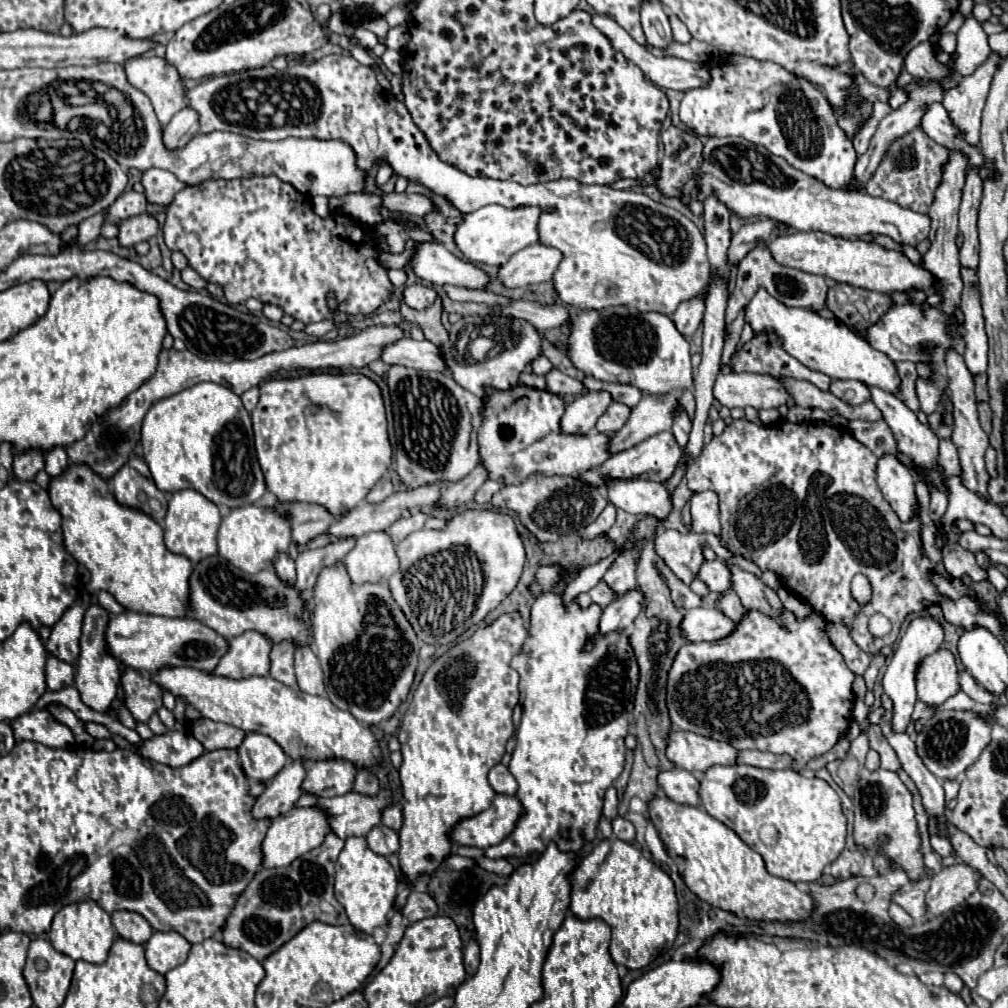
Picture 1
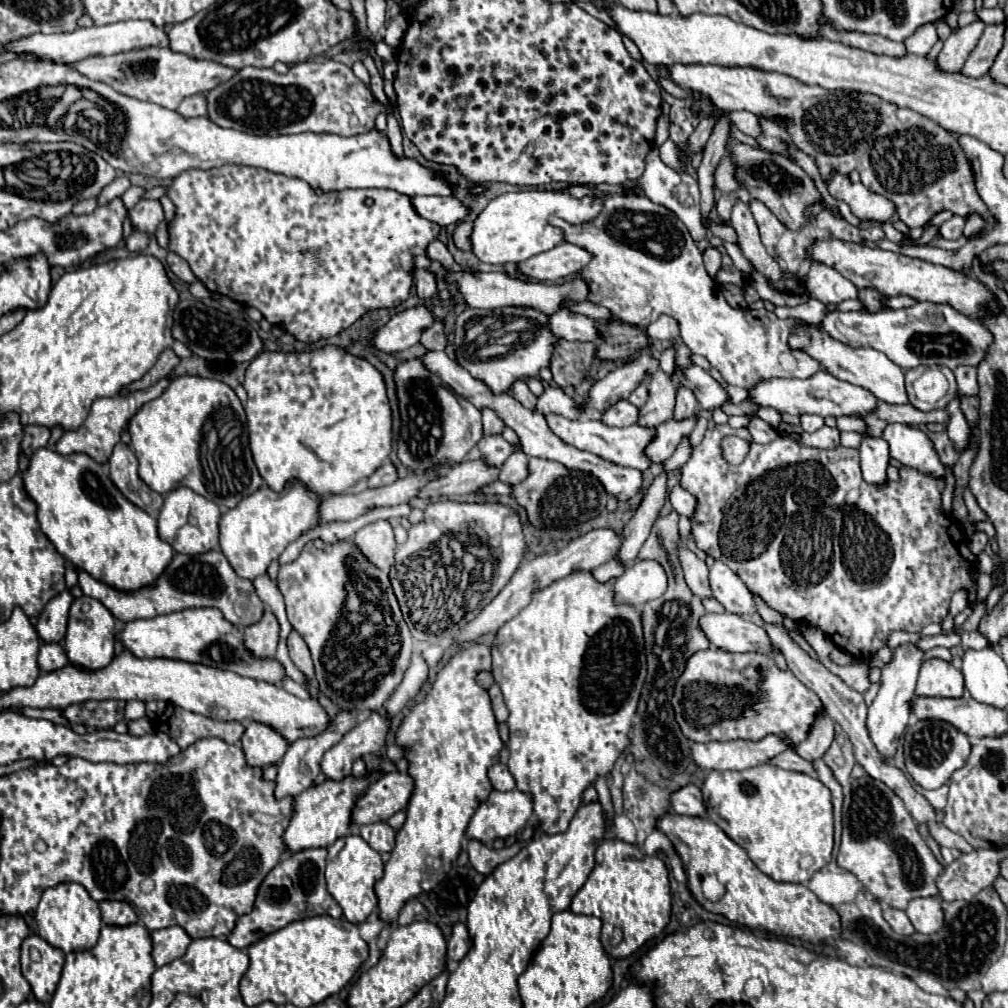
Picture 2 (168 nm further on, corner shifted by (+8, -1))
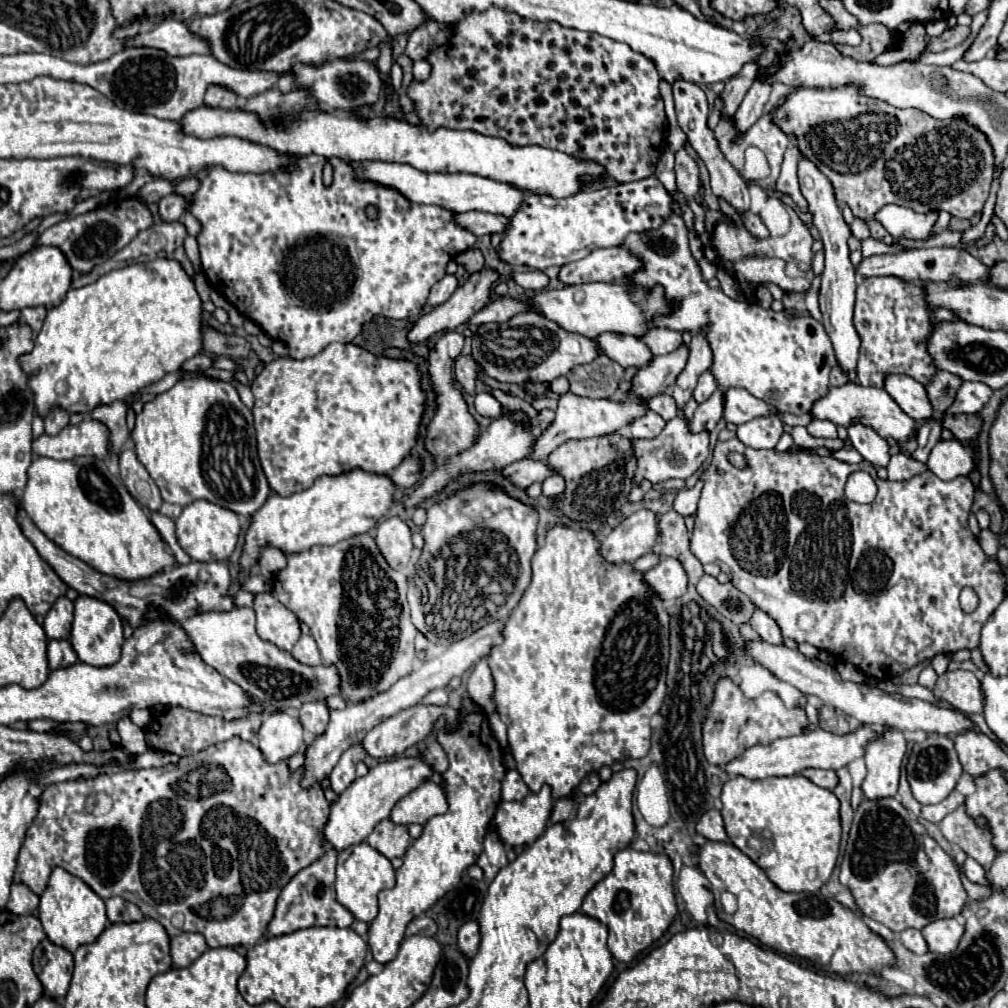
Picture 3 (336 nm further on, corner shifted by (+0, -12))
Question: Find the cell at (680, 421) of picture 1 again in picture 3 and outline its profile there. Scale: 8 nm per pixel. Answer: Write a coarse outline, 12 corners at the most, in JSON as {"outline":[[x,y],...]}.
{"outline":[[711,370],[699,376],[693,396],[701,404],[715,390],[717,380]]}

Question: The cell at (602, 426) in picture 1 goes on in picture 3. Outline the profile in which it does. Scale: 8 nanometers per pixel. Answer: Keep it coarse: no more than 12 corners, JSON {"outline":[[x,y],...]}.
{"outline":[[647,412],[629,430],[633,438],[655,438],[665,420]]}

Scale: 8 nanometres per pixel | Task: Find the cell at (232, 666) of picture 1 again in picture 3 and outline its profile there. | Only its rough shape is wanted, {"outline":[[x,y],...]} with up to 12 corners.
{"outline":[[275,594],[253,596],[257,634],[291,650],[299,618]]}

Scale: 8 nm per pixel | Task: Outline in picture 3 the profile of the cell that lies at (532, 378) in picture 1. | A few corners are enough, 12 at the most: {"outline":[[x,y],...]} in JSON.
{"outline":[[541,410],[527,426],[493,420],[471,448],[429,474],[407,508],[433,498],[469,470],[505,468],[533,454],[555,412]]}

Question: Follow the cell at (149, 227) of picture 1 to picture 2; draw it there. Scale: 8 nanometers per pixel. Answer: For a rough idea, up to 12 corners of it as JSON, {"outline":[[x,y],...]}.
{"outline":[[141,199],[129,217],[133,229],[153,235],[163,209],[159,201]]}

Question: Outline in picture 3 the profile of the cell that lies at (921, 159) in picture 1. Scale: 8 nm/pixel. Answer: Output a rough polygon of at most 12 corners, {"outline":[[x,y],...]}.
{"outline":[[857,86],[803,88],[785,134],[857,218],[983,210],[987,136]]}

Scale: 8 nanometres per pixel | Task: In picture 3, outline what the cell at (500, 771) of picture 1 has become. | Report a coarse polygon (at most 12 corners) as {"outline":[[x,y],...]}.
{"outline":[[507,770],[501,798],[523,800],[529,788],[517,770]]}

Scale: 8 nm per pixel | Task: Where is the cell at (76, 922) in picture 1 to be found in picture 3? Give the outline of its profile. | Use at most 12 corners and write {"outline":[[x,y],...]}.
{"outline":[[55,868],[39,902],[49,940],[75,952],[107,926],[103,900]]}

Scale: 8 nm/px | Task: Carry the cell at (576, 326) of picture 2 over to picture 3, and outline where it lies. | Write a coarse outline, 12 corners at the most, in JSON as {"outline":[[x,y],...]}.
{"outline":[[599,336],[601,354],[643,368],[653,358],[637,336]]}

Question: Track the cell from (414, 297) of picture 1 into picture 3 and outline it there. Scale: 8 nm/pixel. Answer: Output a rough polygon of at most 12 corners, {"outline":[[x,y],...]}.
{"outline":[[447,274],[431,288],[431,306],[447,302],[459,286],[457,278]]}

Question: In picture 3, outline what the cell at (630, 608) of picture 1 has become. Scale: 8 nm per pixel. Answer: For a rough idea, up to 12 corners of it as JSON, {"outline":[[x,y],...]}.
{"outline":[[661,558],[645,580],[663,600],[681,598],[687,574],[677,558]]}

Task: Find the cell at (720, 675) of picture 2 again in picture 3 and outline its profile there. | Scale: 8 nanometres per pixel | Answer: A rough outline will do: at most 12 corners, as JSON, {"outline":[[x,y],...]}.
{"outline":[[723,678],[703,724],[705,758],[725,766],[755,744],[805,732],[775,692],[749,700]]}

